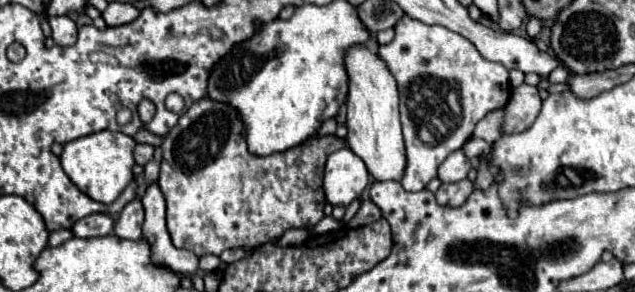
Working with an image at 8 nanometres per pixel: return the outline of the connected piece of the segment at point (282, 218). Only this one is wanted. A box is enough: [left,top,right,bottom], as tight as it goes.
[159,97,345,257]

